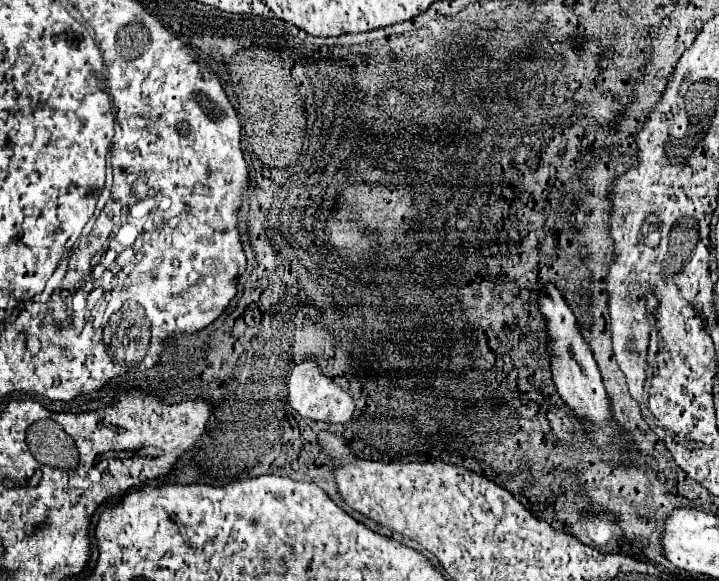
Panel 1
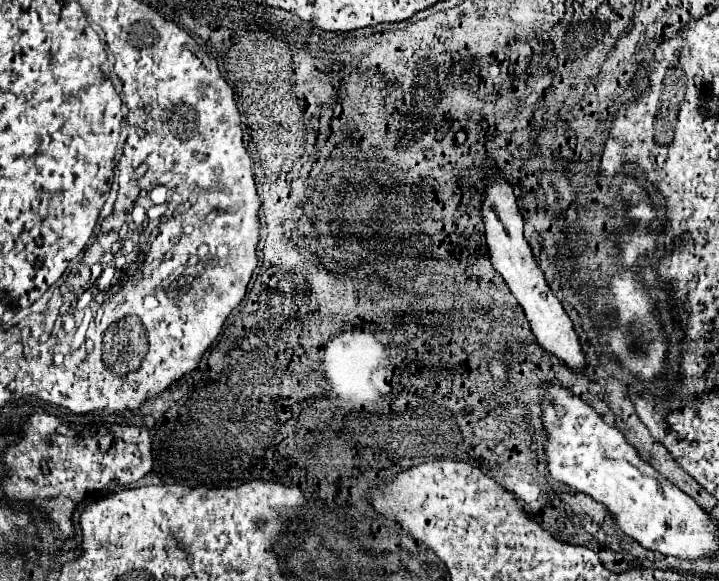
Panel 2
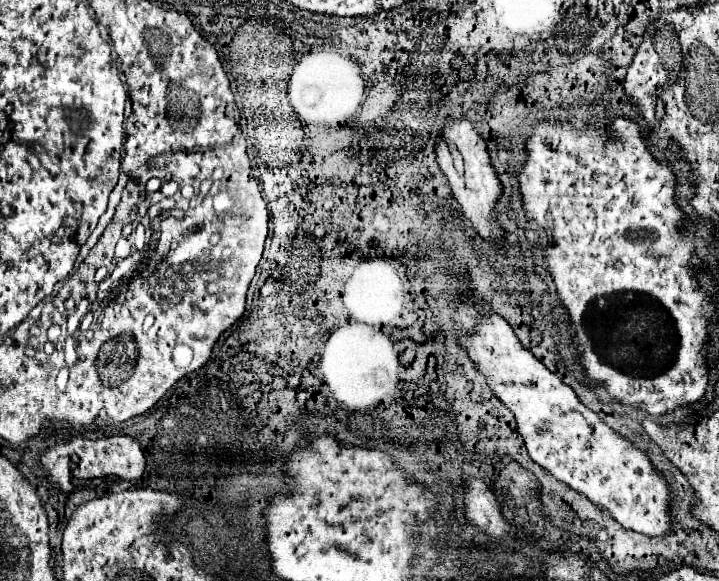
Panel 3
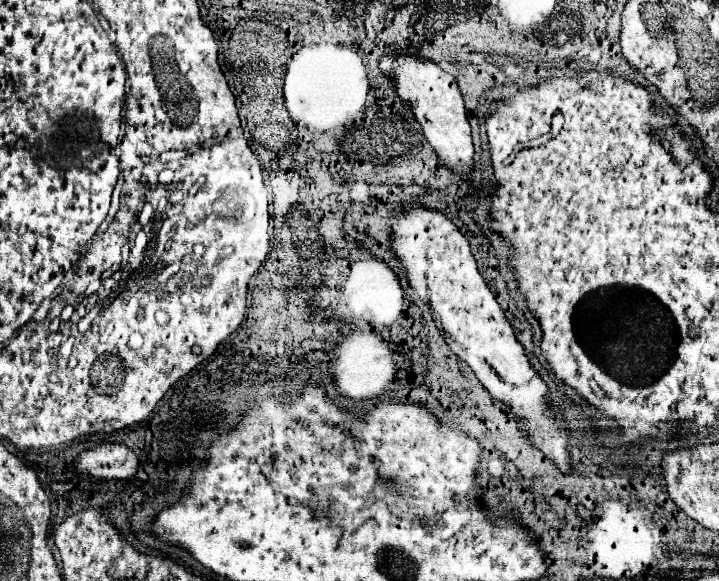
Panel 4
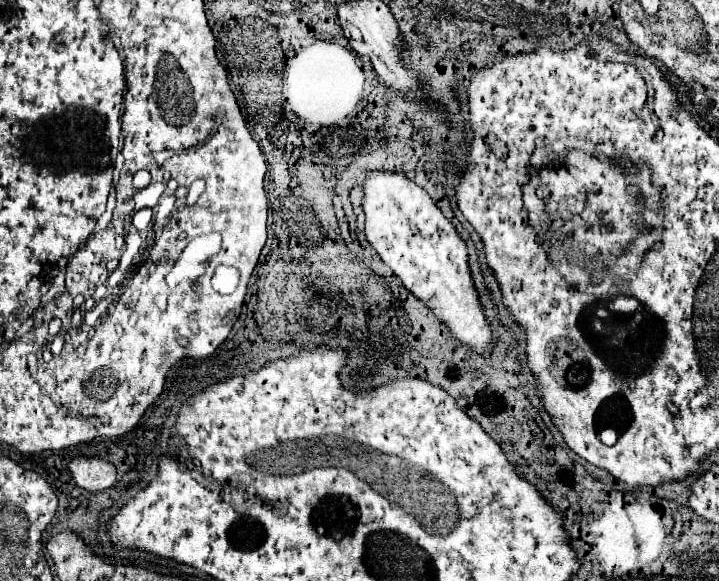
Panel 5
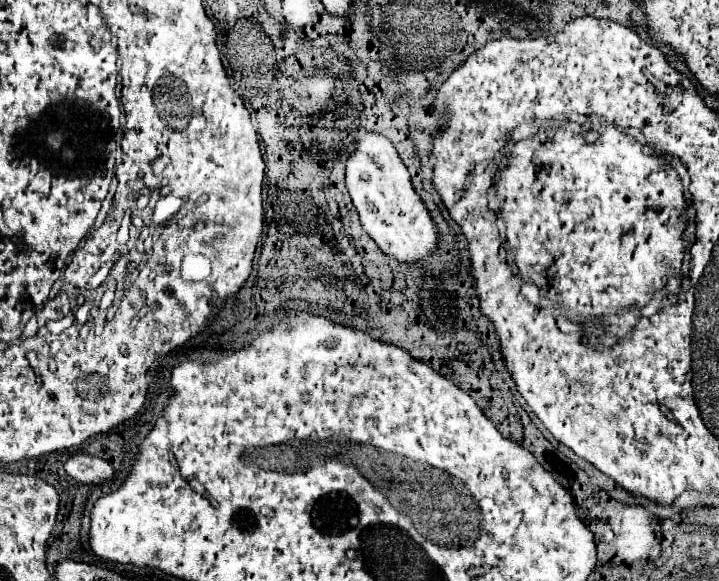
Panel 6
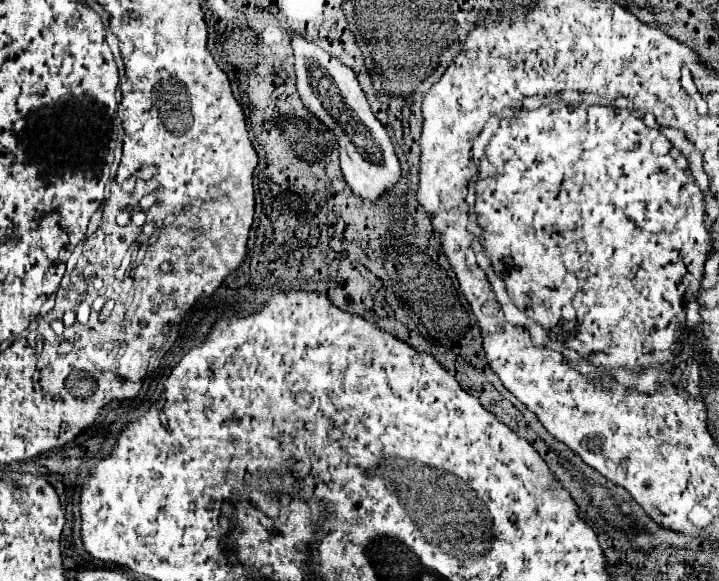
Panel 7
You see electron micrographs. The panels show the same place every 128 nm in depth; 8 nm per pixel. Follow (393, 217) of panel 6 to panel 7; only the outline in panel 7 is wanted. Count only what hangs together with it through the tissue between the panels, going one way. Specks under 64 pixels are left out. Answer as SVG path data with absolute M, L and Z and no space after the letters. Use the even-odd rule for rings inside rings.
M290 32L290 44L294 50L296 92L308 112L312 112L330 132L336 134L344 180L356 196L370 202L378 200L384 190L392 188L392 182L400 178L402 168L386 128L376 120L364 98L356 74L328 52L322 52L322 48L306 36Z

